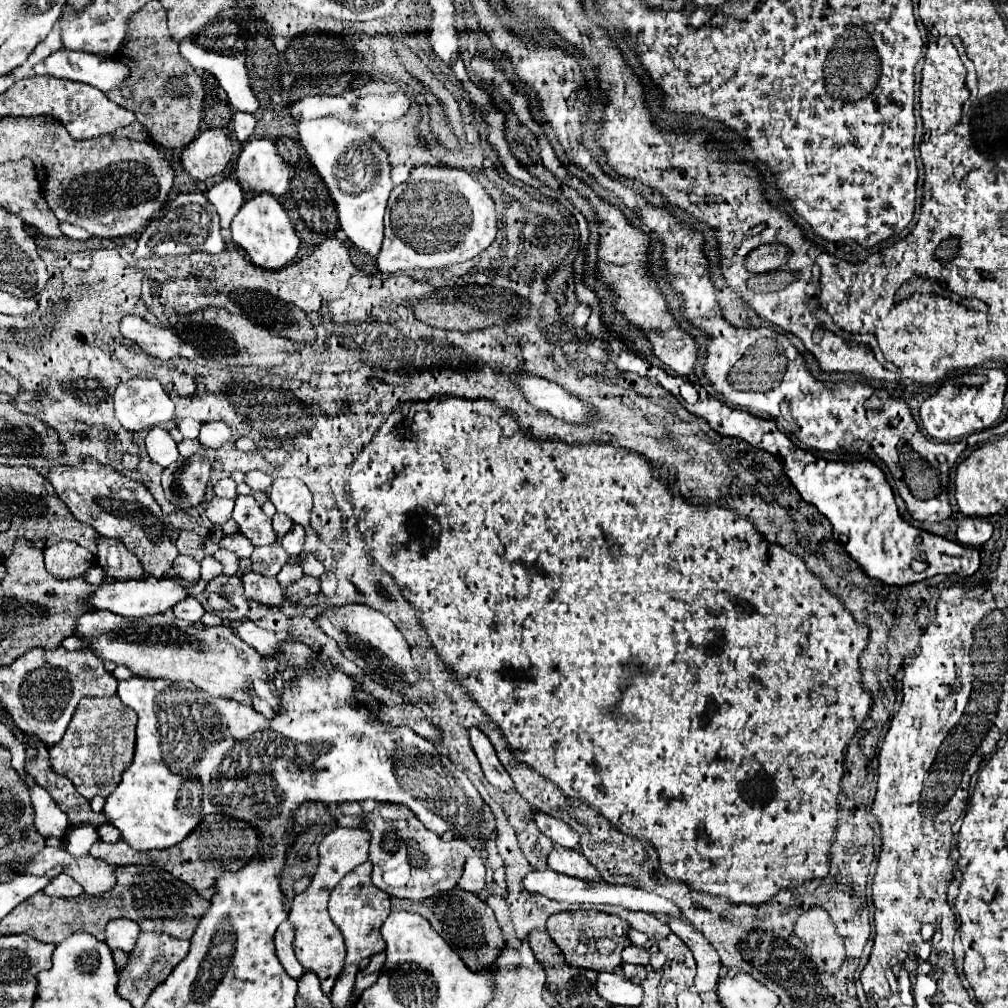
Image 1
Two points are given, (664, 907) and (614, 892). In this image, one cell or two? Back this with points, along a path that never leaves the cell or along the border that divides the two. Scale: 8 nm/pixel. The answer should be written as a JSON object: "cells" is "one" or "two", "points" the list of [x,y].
{"cells":"one","points":[[639,901]]}

